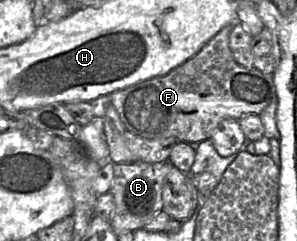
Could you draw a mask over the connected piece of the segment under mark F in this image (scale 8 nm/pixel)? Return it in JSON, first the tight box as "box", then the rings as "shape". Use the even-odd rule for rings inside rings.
{"box":[109,26,276,143],"shape":[[[226,26],[222,28],[195,56],[187,60],[182,65],[171,70],[169,73],[163,76],[154,77],[129,87],[119,89],[109,94],[111,96],[112,104],[115,106],[126,130],[131,133],[147,139],[156,138],[168,138],[174,137],[180,142],[185,143],[200,143],[204,140],[210,139],[213,131],[216,127],[225,119],[239,120],[246,115],[256,114],[260,115],[262,111],[271,103],[272,98],[276,95],[276,88],[274,83],[274,76],[271,74],[264,74],[256,68],[247,69],[239,65],[233,58],[232,52],[229,46],[229,37],[233,26]]]}

